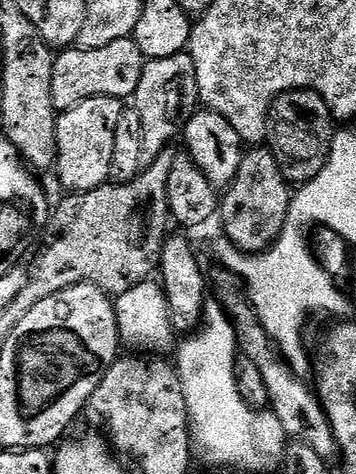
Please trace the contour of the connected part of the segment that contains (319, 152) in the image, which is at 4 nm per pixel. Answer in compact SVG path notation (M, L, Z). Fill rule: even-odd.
M292 91L272 103L264 129L266 147L272 152L285 184L303 185L322 173L332 147L332 126L333 120L326 114L323 101L315 93Z

